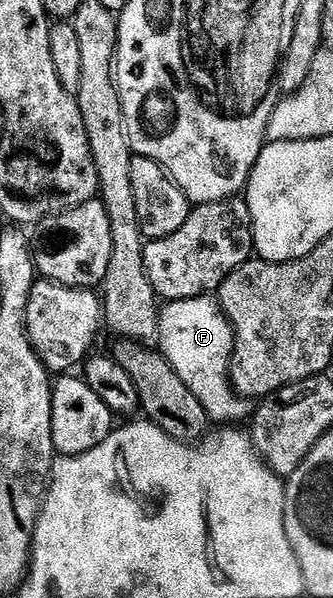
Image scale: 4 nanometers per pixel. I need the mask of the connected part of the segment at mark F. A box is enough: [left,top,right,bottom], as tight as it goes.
[157,294,255,425]

